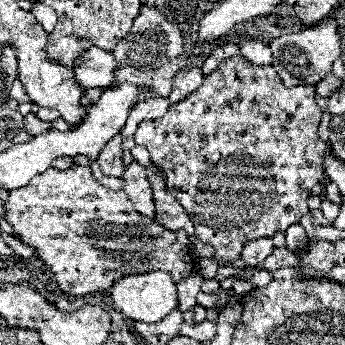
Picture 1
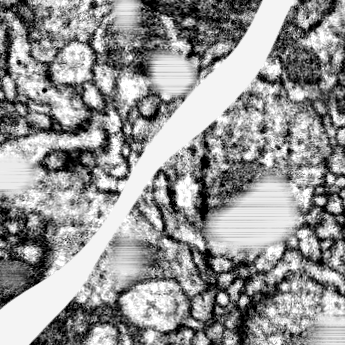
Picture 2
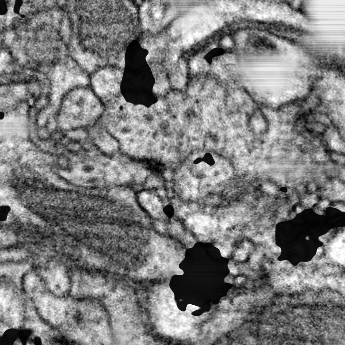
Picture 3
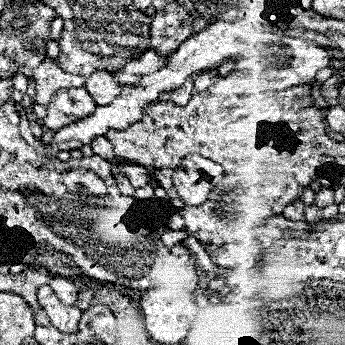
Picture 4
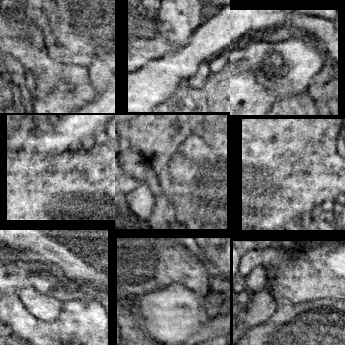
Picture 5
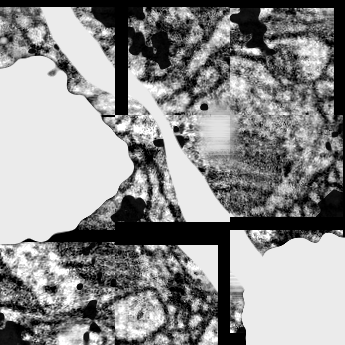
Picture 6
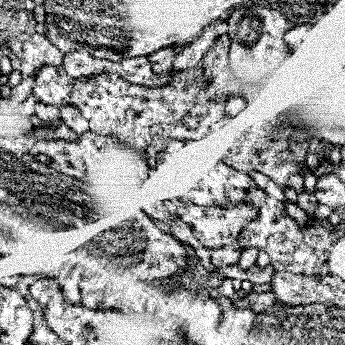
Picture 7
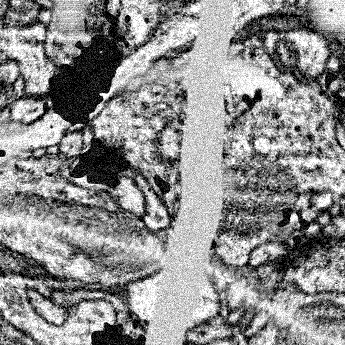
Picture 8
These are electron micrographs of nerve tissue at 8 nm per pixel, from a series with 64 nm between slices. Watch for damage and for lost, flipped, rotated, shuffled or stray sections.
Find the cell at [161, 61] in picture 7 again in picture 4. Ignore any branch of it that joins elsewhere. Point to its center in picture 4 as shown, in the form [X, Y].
[182, 97]

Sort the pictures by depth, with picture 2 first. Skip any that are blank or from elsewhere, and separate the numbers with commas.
2, 1, 6, 8, 5, 4, 3, 7

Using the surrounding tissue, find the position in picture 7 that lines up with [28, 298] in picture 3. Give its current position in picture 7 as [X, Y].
[32, 310]

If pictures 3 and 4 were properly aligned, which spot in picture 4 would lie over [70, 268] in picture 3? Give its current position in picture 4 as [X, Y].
[81, 279]

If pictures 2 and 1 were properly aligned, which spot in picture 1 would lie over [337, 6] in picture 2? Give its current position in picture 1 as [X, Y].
[336, 2]

